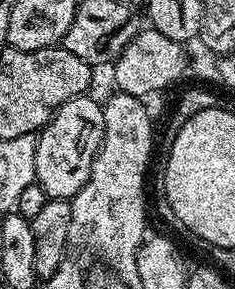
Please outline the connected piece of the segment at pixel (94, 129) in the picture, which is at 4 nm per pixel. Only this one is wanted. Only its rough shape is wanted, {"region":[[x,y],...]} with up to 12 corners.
{"region":[[69,99],[35,142],[51,199],[85,187],[105,135],[103,105]]}

